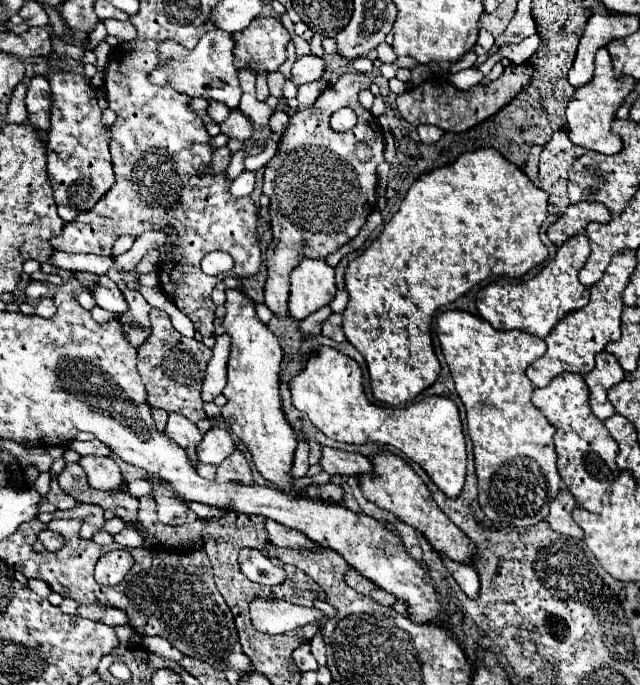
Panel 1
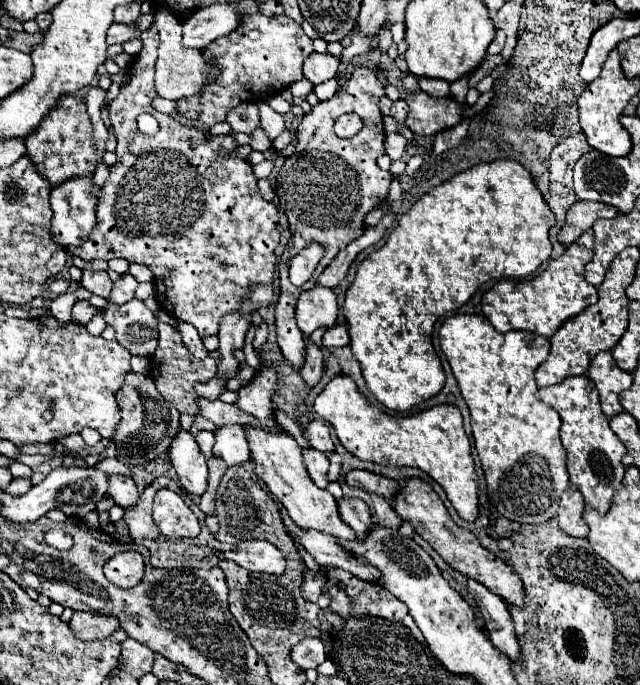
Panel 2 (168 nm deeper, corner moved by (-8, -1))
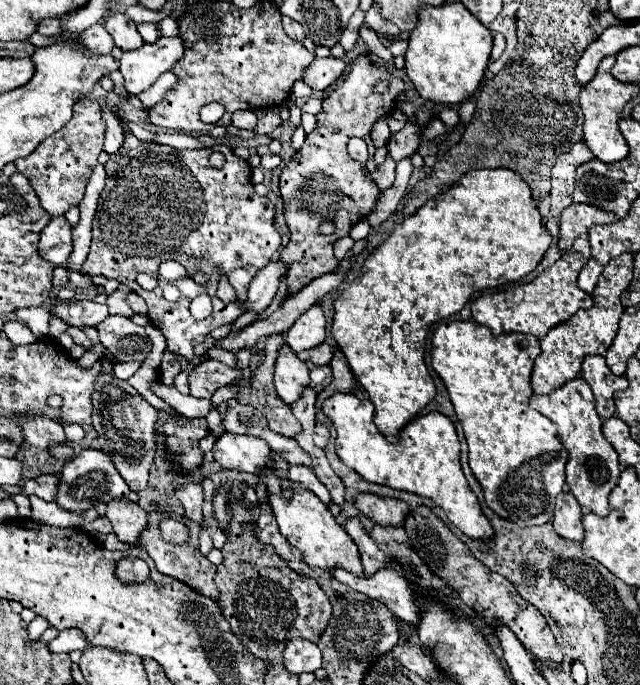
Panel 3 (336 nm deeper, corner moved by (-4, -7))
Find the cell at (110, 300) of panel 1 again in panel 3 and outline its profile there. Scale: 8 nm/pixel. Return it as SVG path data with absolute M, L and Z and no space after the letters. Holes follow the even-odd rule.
M66 267L66 269L68 269L68 279L70 279L70 283L72 283L74 287L78 287L78 289L88 289L88 287L92 287L92 281L90 281L86 275L82 275L82 273L78 273L78 271L70 269L70 267Z

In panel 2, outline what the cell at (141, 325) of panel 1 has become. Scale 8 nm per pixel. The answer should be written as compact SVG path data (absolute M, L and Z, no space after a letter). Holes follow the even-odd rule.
M140 299L124 305L106 303L106 323L116 329L116 341L132 355L150 357L158 345L158 321Z

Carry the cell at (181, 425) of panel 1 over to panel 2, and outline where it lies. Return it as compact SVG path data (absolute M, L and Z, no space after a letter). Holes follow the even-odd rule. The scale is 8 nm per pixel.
M180 429L170 445L170 461L176 469L180 485L194 495L202 495L206 491L206 477L208 477L208 465L206 457L200 451L200 445L196 437Z

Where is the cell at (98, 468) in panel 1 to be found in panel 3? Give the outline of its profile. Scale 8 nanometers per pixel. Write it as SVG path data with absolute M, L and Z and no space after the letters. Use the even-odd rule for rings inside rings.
M114 499L106 507L108 507L106 517L112 523L114 535L122 543L138 547L142 531L148 527L146 511L138 503L132 503L130 499Z

